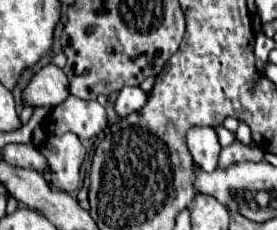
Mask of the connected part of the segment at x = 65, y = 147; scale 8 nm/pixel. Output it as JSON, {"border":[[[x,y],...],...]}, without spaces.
{"border":[[[64,133],[62,137],[48,137],[38,149],[50,163],[46,181],[68,193],[76,191],[80,185],[80,165],[86,157],[80,139],[74,137],[74,133]]]}

